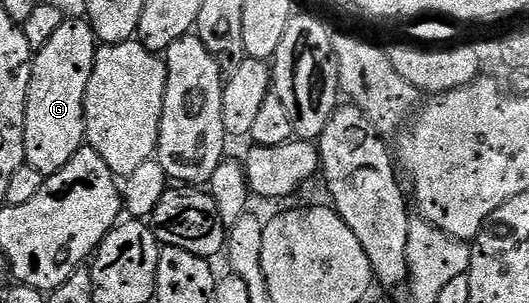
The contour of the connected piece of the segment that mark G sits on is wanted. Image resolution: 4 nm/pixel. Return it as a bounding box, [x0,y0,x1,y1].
[25,17,97,178]

